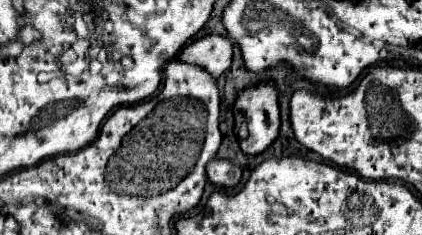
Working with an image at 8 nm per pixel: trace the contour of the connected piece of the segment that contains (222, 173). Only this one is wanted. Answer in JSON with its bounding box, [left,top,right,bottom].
[206,158,242,190]

